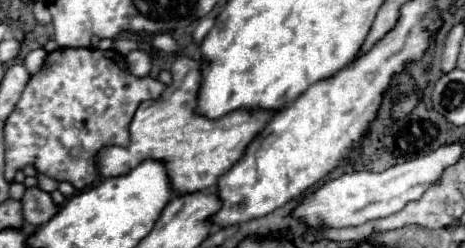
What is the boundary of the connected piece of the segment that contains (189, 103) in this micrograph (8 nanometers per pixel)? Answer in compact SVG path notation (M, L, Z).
M177 58L171 74L175 76L175 84L171 84L161 98L153 102L143 102L139 104L135 116L131 118L129 124L129 146L111 146L111 148L101 148L99 150L99 176L101 178L111 178L111 176L123 176L143 160L159 160L167 168L169 184L175 194L191 194L191 192L207 192L213 190L217 184L217 178L225 174L245 152L249 142L263 130L263 126L269 122L273 112L267 110L235 110L231 114L225 114L219 120L209 120L205 116L195 114L195 104L197 104L197 90L201 84L201 64L191 58Z

